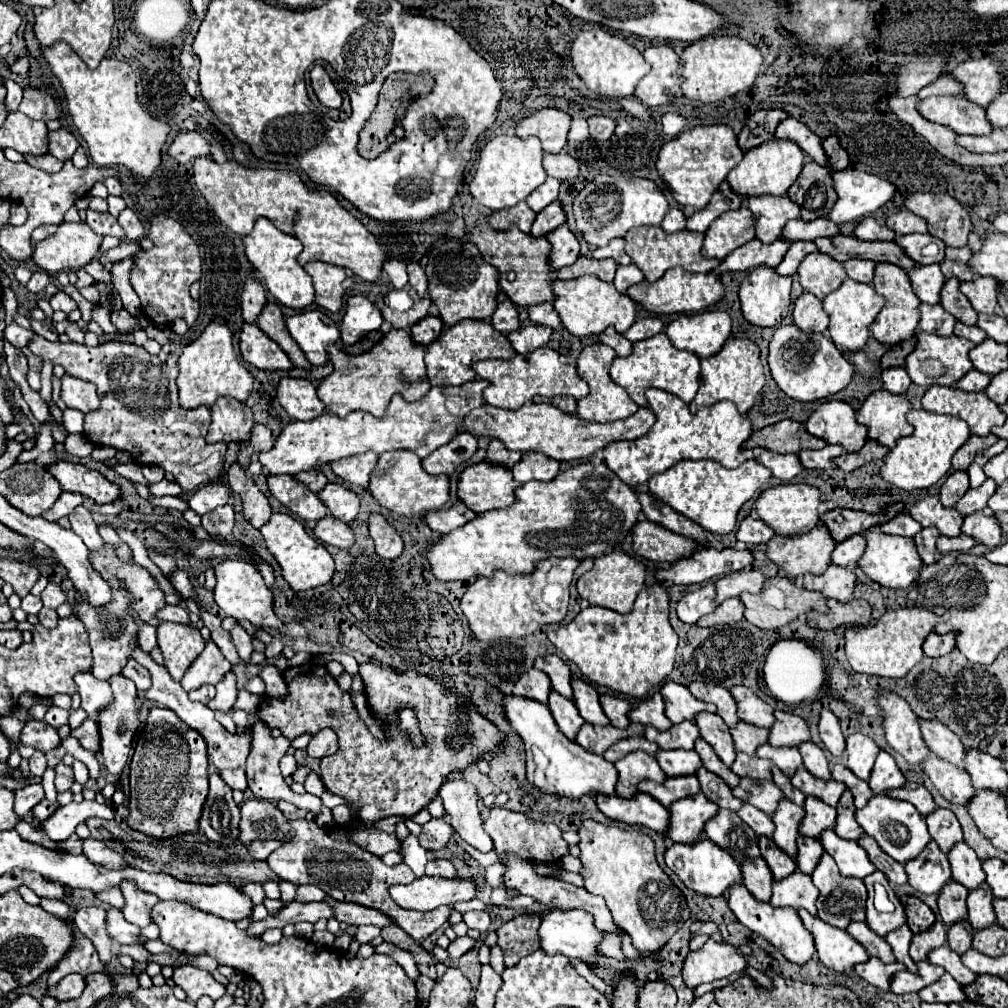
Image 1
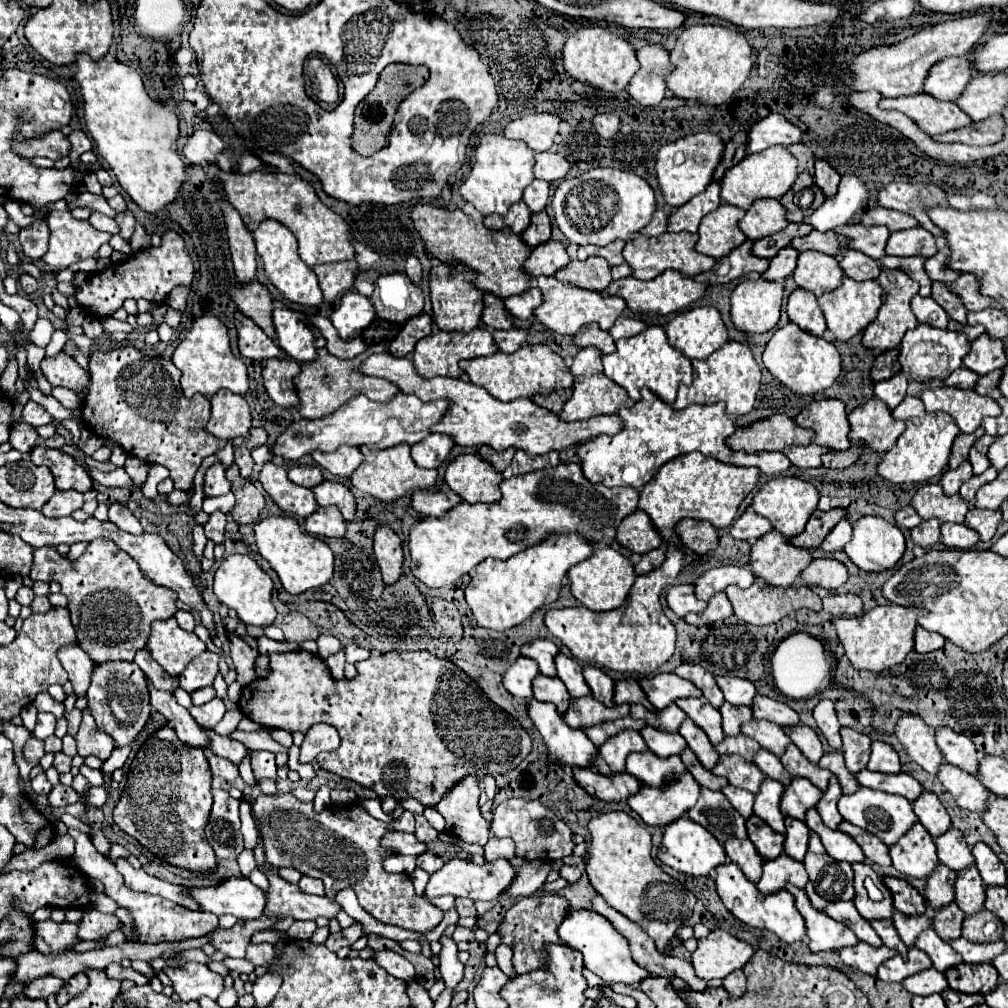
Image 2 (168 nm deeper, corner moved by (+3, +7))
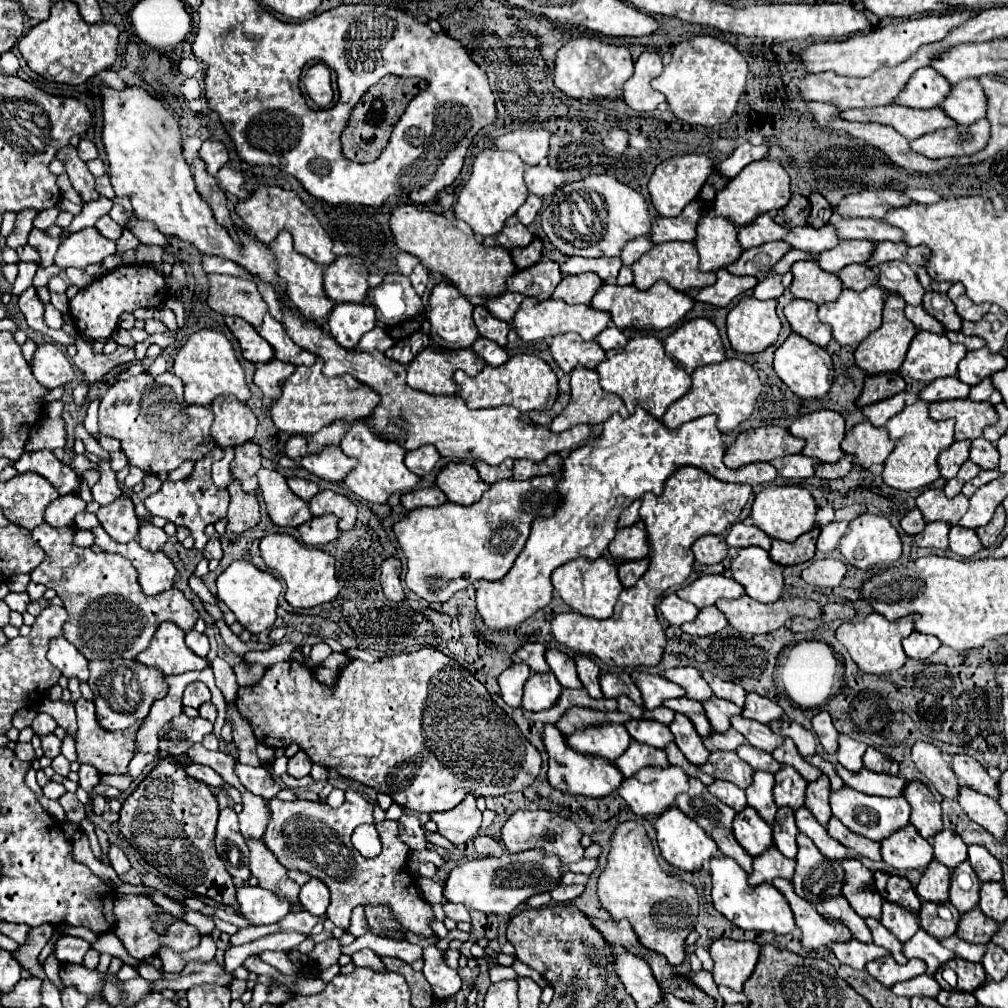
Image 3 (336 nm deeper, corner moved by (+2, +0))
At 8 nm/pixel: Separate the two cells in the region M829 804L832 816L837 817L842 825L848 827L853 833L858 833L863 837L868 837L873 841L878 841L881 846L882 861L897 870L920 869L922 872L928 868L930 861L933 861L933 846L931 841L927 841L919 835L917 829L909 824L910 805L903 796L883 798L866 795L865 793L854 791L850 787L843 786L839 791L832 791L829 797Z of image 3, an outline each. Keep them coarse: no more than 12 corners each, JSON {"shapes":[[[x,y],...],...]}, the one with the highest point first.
{"shapes":[[[843,786],[832,816],[881,842],[909,824],[903,796],[883,798]],[[910,824],[879,845],[882,861],[923,872],[934,858],[932,842]]]}

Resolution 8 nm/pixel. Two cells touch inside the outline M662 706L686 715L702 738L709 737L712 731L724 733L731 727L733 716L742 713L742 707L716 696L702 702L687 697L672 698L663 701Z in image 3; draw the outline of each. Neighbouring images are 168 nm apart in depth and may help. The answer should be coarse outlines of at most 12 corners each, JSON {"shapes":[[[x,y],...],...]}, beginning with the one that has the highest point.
{"shapes":[[[713,696],[702,701],[712,731],[724,733],[742,707]],[[679,697],[663,701],[662,706],[686,715],[702,738],[712,727],[702,702]]]}

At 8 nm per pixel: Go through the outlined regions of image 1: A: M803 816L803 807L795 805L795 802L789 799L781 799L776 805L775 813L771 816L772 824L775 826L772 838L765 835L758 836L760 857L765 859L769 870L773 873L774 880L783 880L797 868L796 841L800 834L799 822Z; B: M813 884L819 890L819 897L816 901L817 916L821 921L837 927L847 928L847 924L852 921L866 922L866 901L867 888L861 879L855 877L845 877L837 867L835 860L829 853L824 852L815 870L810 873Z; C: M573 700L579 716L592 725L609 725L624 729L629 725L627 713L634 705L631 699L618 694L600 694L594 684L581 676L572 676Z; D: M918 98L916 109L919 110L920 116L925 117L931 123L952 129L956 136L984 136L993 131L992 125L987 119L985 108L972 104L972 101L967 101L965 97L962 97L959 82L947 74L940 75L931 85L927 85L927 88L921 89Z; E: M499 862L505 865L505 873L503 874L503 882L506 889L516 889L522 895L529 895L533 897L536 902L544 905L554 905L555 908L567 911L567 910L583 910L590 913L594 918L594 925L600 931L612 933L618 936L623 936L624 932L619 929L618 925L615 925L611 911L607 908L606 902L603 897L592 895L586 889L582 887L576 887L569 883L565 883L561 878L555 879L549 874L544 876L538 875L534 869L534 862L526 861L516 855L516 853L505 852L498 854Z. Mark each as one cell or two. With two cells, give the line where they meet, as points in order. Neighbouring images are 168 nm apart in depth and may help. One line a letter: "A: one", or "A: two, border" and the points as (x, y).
A: two, border (772, 838), (782, 849), (794, 860)
B: one
C: two, border (600, 694), (598, 702), (610, 723)
D: two, border (960, 95), (929, 95), (919, 98)
E: one

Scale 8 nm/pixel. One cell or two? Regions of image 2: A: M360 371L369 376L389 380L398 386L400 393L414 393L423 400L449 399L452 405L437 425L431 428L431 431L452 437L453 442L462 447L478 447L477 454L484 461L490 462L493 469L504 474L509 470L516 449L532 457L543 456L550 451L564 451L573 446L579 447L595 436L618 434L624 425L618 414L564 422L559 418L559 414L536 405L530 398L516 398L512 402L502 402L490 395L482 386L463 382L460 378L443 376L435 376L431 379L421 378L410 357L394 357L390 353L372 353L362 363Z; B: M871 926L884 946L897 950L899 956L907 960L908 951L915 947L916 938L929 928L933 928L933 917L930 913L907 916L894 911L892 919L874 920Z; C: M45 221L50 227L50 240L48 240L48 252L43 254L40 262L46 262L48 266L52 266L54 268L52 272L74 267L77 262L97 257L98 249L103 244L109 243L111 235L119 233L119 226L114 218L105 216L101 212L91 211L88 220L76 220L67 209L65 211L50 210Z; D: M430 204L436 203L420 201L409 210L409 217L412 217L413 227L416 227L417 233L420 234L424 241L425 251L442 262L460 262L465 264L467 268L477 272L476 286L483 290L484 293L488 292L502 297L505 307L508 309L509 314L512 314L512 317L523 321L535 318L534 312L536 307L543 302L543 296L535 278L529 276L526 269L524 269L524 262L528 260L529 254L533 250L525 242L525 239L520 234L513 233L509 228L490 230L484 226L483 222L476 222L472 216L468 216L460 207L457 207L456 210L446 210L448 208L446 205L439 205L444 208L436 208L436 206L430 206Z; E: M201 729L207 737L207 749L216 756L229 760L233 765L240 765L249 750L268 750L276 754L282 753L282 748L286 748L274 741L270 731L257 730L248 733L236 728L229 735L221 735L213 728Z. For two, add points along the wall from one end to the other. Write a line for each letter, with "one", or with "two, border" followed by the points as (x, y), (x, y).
A: two, border (478, 447), (487, 444), (499, 450), (515, 449)
B: two, border (892, 919), (893, 926), (901, 941), (909, 948)
C: two, border (87, 221), (97, 229), (111, 234)
D: two, border (535, 281), (526, 291), (519, 295), (511, 295), (503, 299)
E: two, border (227, 735), (237, 739), (247, 750)

